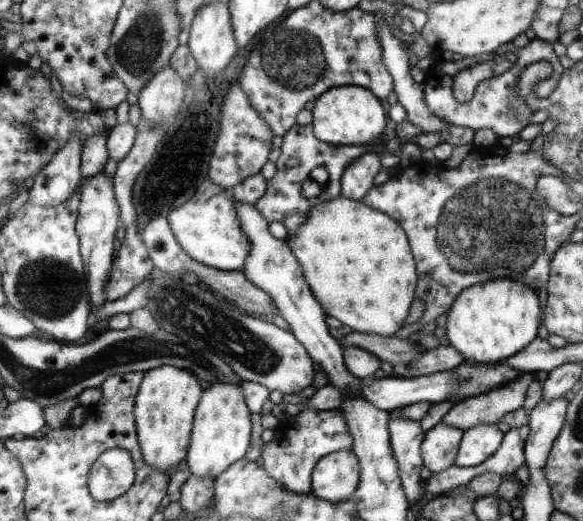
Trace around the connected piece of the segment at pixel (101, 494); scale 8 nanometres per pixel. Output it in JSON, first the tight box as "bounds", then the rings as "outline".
{"bounds":[90,450,134,501],"outline":[[[106,450],[90,471],[90,492],[98,501],[113,500],[131,488],[134,472],[134,462],[127,450]]]}

